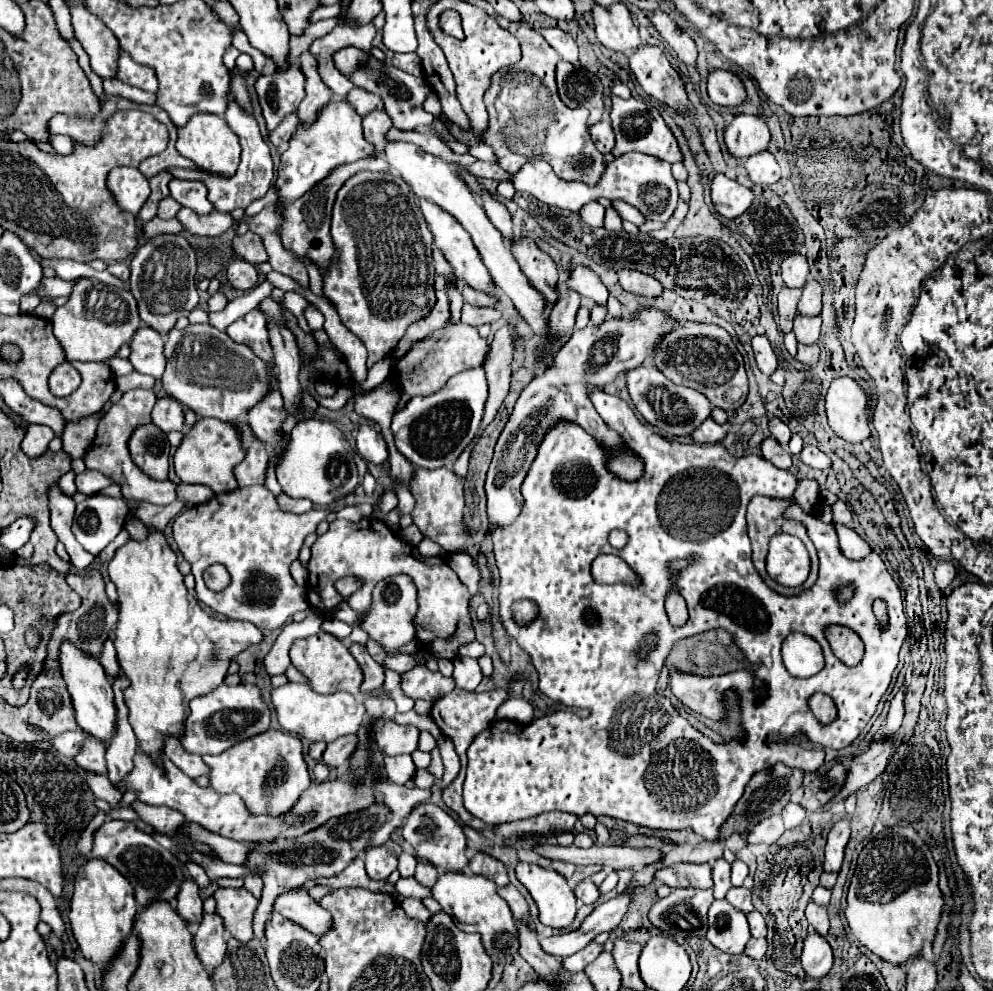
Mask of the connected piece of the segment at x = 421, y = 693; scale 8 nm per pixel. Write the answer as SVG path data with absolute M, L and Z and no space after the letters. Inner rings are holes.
M422 665L402 675L402 689L412 699L436 701L454 689L454 679L448 679L440 671L430 671Z

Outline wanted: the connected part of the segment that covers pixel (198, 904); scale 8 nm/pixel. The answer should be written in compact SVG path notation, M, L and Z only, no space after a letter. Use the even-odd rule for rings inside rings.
M192 879L184 881L184 885L180 889L180 897L176 899L176 911L190 925L198 925L202 921L202 915L204 915L202 913L202 899L198 895L198 885Z

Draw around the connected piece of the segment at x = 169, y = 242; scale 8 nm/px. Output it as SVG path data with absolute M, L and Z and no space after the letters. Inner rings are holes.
M160 233L146 239L132 257L130 269L130 291L138 301L140 319L158 333L168 333L168 329L174 327L178 315L188 313L198 305L196 255L182 235Z

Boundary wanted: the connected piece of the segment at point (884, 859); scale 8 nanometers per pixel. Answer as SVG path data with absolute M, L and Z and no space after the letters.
M912 825L888 827L866 843L848 887L844 915L850 931L870 953L892 965L914 959L920 955L924 941L934 941L942 909L938 865Z

